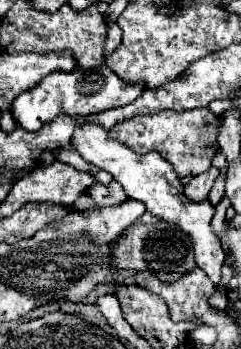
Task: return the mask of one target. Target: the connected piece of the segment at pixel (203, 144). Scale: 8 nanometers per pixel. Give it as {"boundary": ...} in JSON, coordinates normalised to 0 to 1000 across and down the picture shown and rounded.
{"boundary":[[[801,309],[784,321],[676,315],[660,327],[552,332],[535,344],[510,344],[494,350],[494,372],[452,372],[452,390],[552,424],[568,441],[660,436],[718,476],[718,487],[734,487],[743,510],[768,510],[859,493],[876,481],[876,458],[909,436],[900,384],[917,350],[925,332],[892,332],[867,309]]]}

